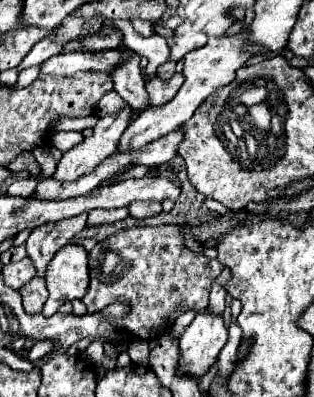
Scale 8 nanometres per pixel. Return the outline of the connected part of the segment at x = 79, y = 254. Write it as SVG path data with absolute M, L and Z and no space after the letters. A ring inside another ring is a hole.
M75 244L61 248L49 262L45 280L49 298L43 306L43 316L53 316L63 302L85 296L89 286L87 252Z

